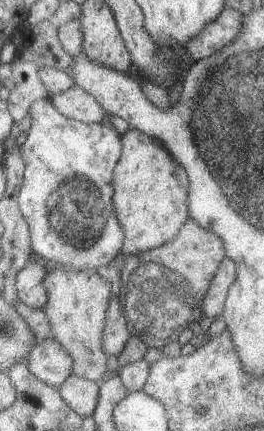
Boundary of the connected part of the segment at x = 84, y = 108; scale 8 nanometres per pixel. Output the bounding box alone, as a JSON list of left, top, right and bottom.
[50,86,110,124]

